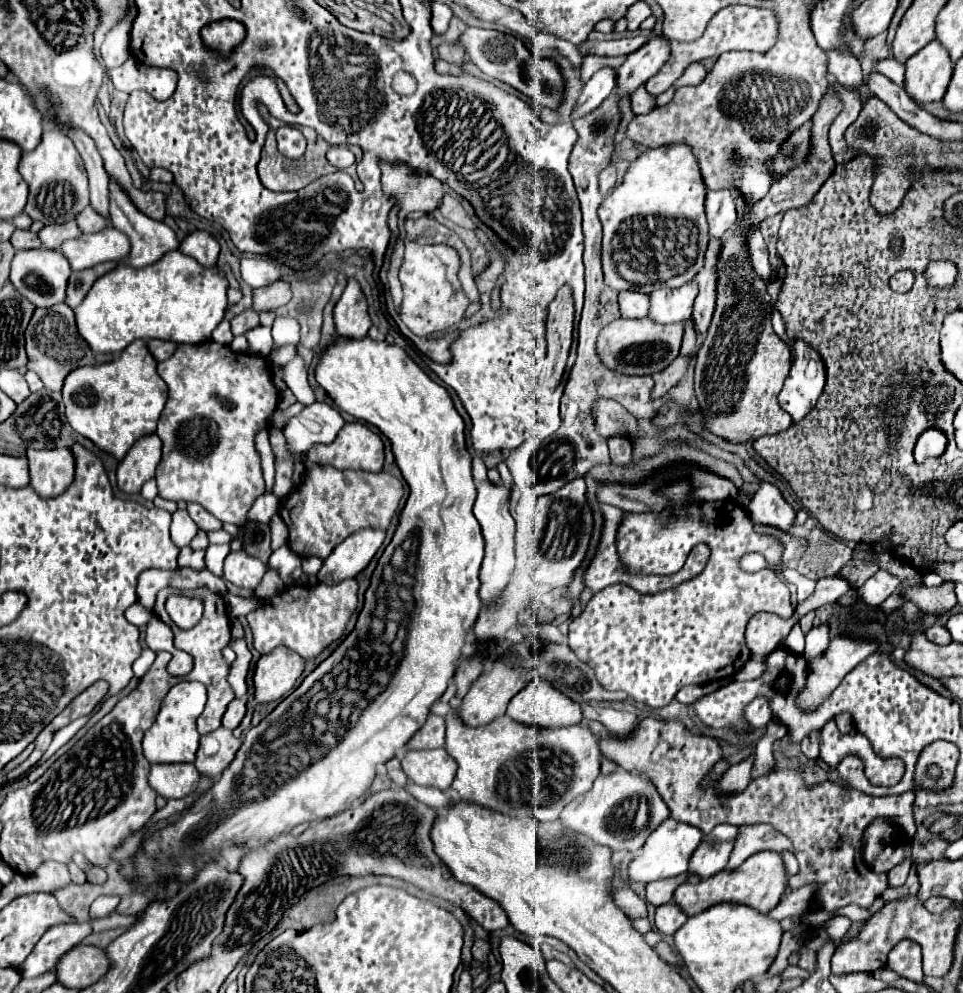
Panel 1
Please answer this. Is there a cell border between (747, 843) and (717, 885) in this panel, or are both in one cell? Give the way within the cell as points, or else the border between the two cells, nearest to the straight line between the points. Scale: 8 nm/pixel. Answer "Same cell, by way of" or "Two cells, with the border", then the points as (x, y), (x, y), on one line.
Two cells, with the border (726, 868), (728, 870), (731, 870), (740, 867), (749, 857), (751, 857), (751, 855), (754, 855), (759, 851), (771, 850), (780, 852)

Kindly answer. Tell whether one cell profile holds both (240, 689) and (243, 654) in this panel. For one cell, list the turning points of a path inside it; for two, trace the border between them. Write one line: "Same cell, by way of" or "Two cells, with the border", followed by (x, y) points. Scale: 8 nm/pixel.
Same cell, by way of (239, 672)

